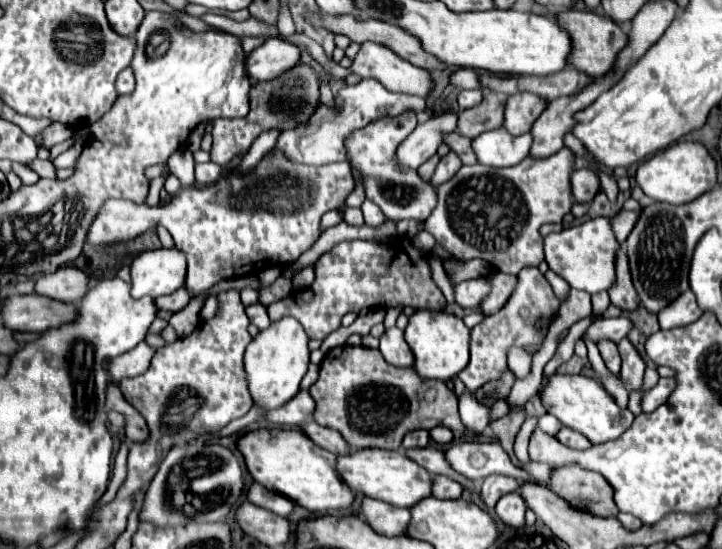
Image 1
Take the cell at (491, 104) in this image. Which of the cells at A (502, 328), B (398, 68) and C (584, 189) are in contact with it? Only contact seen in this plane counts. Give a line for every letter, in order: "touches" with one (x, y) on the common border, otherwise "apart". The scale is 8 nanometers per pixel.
A: apart
B: apart
C: apart

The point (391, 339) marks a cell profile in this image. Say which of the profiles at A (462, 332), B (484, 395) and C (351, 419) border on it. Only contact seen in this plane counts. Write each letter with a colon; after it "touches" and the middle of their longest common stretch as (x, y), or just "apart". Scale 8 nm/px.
A: touches (409, 348)
B: apart
C: touches (389, 362)

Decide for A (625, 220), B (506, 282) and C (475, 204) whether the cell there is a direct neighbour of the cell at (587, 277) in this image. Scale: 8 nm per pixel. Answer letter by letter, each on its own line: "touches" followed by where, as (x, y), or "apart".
A: touches (613, 232)
B: apart
C: touches (543, 248)

